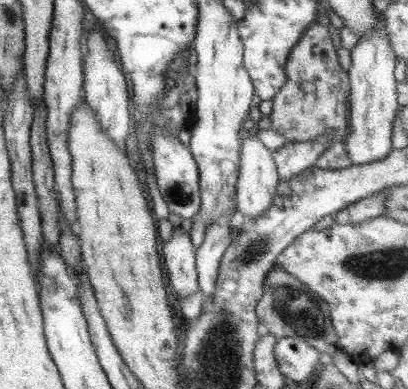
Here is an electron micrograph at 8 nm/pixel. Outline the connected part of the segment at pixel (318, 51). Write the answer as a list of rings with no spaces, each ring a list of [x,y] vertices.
[[[312,21],[290,49],[284,63],[286,80],[272,97],[270,130],[282,135],[286,142],[302,144],[311,139],[327,137],[328,147],[340,142],[346,129],[346,97],[349,97],[347,73],[340,68],[336,52],[325,25]]]

